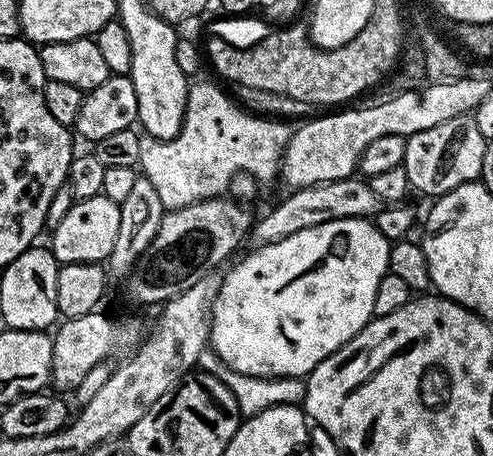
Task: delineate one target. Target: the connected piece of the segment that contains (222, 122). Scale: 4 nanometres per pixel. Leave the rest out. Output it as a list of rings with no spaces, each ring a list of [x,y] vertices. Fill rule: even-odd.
[[[194,81],[189,88],[184,123],[180,132],[171,141],[161,141],[142,135],[139,144],[138,167],[142,175],[157,188],[162,206],[166,211],[189,207],[203,199],[222,197],[229,191],[231,178],[238,173],[249,173],[261,184],[280,175],[281,158],[290,140],[292,127],[284,121],[252,114],[237,105],[213,82]]]

